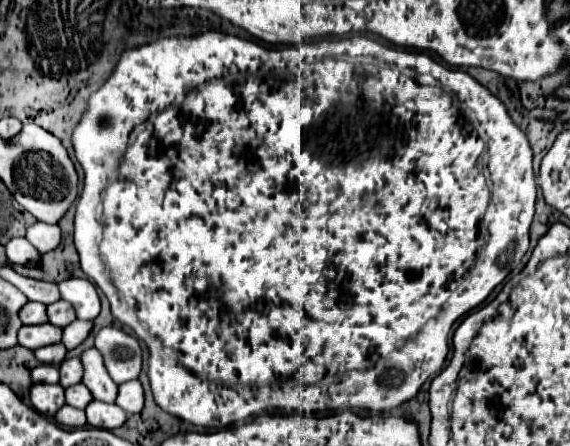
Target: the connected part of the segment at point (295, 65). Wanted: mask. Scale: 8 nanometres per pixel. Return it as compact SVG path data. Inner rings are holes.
M208 31L208 33L196 35L196 37L158 39L150 45L126 49L122 53L114 73L110 75L110 79L90 97L88 111L82 117L80 125L74 129L72 143L74 143L76 159L80 161L80 165L84 167L84 173L86 173L84 191L76 201L76 219L74 219L74 245L80 255L82 271L88 275L90 281L96 281L94 285L98 285L104 291L104 295L110 301L112 315L120 323L132 327L134 335L148 345L148 349L150 349L148 377L150 377L152 395L154 395L158 407L178 419L184 419L192 425L200 425L206 429L224 429L230 425L240 425L240 423L252 421L260 413L288 413L288 411L330 413L330 411L344 411L344 409L352 409L352 411L366 409L366 411L382 413L382 411L398 407L400 403L412 399L430 375L440 373L440 369L446 361L446 355L448 355L448 333L450 333L454 321L477 308L482 301L486 301L486 297L492 293L492 289L498 287L514 269L518 269L524 253L528 251L530 246L530 227L534 219L536 204L536 176L533 170L532 149L528 145L526 135L508 117L502 101L496 99L494 95L490 95L490 91L486 87L482 87L476 79L472 79L464 71L446 69L446 67L438 65L436 61L432 61L425 52L380 45L379 42L365 34L332 38L331 40L323 38L314 43L273 48L262 46L251 39L224 35L218 31ZM148 119L150 119L150 123L146 125L146 129L142 133L138 133L138 137L132 145L128 145L128 139L130 139L130 133L134 131L134 127L148 121Z

